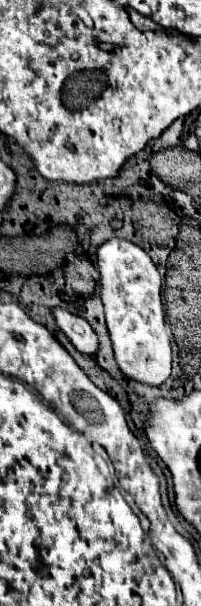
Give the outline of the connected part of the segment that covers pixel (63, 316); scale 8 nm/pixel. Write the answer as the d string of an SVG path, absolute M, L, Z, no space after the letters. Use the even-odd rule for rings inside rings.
M54 307L50 309L54 315L56 325L64 331L64 335L70 339L70 343L80 351L80 353L96 353L98 349L98 337L92 331L92 327L88 325L86 319L82 319L76 313L70 313L68 309L62 307Z

